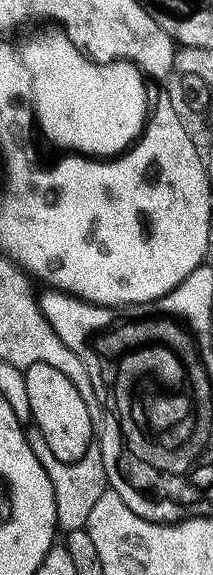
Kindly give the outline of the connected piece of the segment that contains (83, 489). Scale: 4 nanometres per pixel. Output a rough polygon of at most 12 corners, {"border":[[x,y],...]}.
{"border":[[40,435],[28,443],[51,476],[58,529],[86,530],[109,491],[95,442],[80,462],[54,456]]}

